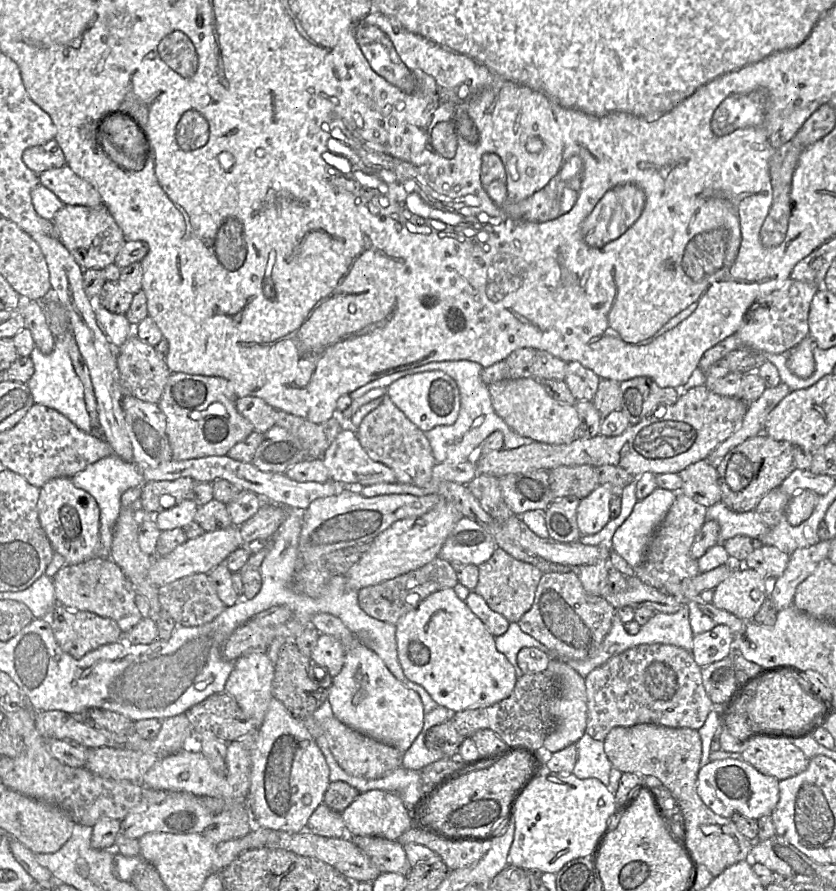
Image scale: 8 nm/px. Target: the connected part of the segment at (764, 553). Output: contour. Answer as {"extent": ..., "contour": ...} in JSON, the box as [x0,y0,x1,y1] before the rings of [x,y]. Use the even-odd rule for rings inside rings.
{"extent":[742,545,790,580],"contour":[[[770,545],[754,550],[742,562],[749,569],[757,570],[769,580],[776,580],[785,571],[790,555]]]}

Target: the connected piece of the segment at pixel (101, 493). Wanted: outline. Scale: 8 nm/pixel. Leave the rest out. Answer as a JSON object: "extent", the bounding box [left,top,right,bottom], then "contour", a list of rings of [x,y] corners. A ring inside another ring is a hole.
{"extent":[71,454,145,557],"contour":[[[113,454],[88,465],[71,479],[76,487],[90,493],[98,503],[100,509],[100,541],[102,546],[102,555],[99,556],[109,557],[113,533],[122,510],[121,497],[128,489],[142,486],[145,482],[143,475],[133,461],[125,461]]]}

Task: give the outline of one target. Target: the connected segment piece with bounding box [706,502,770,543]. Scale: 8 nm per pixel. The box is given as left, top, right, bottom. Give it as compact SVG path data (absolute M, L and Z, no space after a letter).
M718 502L706 509L706 521L714 520L719 524L719 542L744 535L751 538L762 540L769 530L764 522L762 522L753 511L735 512L728 508L724 503Z

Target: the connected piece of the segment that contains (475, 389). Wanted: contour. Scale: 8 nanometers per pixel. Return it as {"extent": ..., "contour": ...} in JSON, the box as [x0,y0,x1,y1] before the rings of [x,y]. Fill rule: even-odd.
{"extent":[349,360,535,464],"contour":[[[469,360],[430,362],[410,370],[396,372],[375,379],[354,390],[349,395],[352,399],[357,399],[367,391],[376,387],[387,389],[393,382],[406,375],[428,371],[443,371],[452,377],[458,385],[460,392],[460,410],[458,418],[454,424],[439,425],[427,432],[424,432],[430,442],[437,464],[459,463],[474,458],[479,451],[482,442],[495,431],[502,432],[504,437],[503,449],[506,450],[515,449],[535,442],[530,438],[517,434],[500,416],[497,415],[491,402],[489,387],[481,379],[482,369],[483,367],[480,364]]]}

